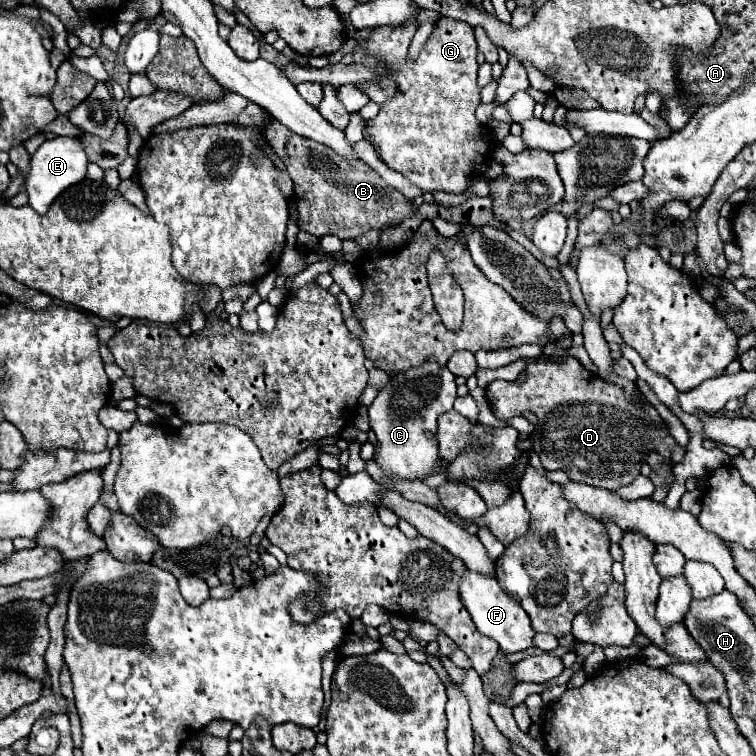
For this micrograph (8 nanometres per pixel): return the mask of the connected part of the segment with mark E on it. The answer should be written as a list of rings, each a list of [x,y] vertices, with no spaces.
[[[57,136],[53,140],[45,140],[41,148],[31,156],[31,172],[27,176],[27,192],[29,192],[29,206],[37,214],[45,214],[53,200],[69,186],[81,182],[87,174],[87,156],[81,148],[79,138],[63,138]]]

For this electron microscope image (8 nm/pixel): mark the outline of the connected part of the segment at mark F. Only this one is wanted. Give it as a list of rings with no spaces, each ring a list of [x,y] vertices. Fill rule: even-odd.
[[[467,570],[461,580],[461,600],[463,600],[465,608],[469,608],[469,614],[475,622],[477,630],[483,636],[497,640],[497,644],[503,652],[513,654],[513,652],[521,652],[521,650],[527,650],[533,646],[535,630],[531,628],[529,616],[525,614],[521,604],[517,604],[517,600],[513,600],[509,594],[503,592],[503,588],[499,586],[499,582],[495,578]]]

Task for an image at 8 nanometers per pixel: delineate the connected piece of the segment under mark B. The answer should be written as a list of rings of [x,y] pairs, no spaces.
[[[293,134],[289,138],[287,144],[287,172],[293,178],[295,184],[295,196],[297,196],[297,210],[299,210],[299,228],[321,238],[327,234],[333,234],[341,240],[349,240],[349,238],[357,238],[363,236],[367,230],[379,230],[383,226],[387,226],[389,222],[401,224],[403,220],[411,218],[417,212],[417,206],[413,206],[413,200],[407,200],[401,192],[397,192],[393,186],[389,186],[375,170],[371,170],[365,164],[359,164],[359,168],[355,168],[349,160],[341,160],[341,156],[337,156],[329,146],[313,142],[309,138],[301,138],[297,134]]]

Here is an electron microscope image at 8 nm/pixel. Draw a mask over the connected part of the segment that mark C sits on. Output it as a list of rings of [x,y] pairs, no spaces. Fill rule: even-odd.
[[[433,360],[425,362],[423,366],[409,368],[407,372],[393,376],[391,382],[377,394],[377,398],[373,400],[367,412],[371,430],[377,434],[377,440],[379,440],[377,464],[405,480],[423,480],[425,476],[429,476],[435,470],[437,460],[439,460],[437,442],[429,436],[435,434],[437,430],[437,418],[443,412],[453,408],[457,397],[455,376],[447,368],[437,366]],[[401,390],[407,390],[419,396],[421,402],[413,410],[413,414],[401,414],[401,408],[395,404],[395,396],[399,396]]]

